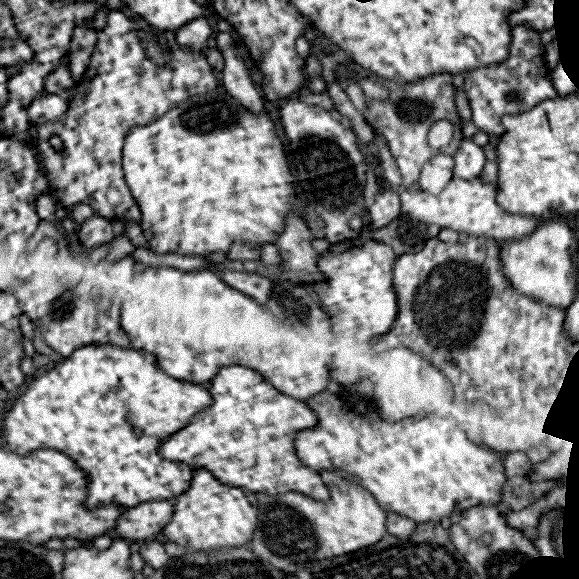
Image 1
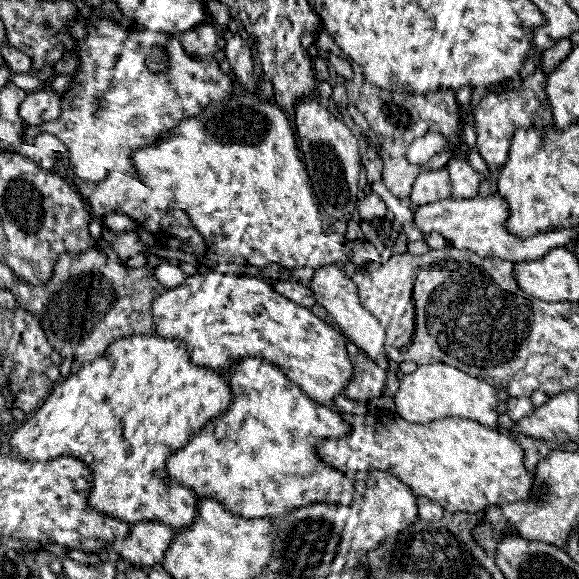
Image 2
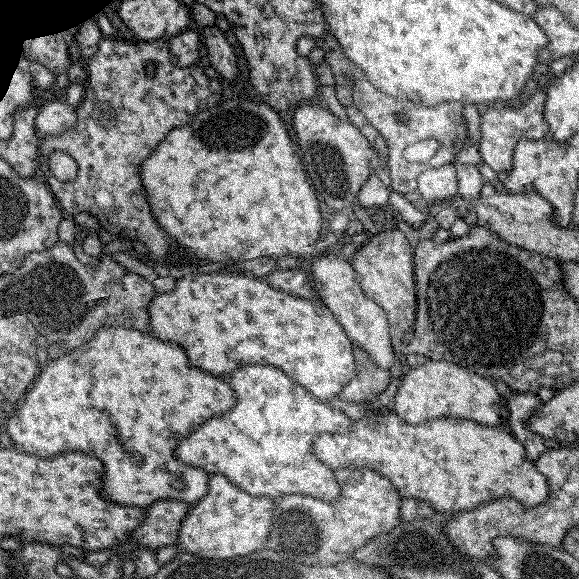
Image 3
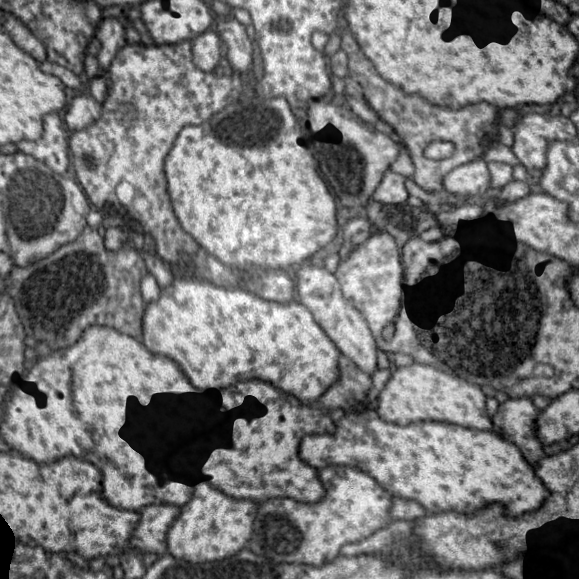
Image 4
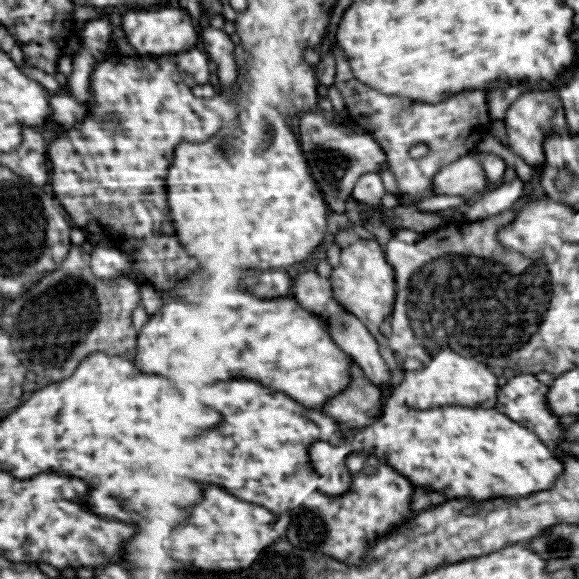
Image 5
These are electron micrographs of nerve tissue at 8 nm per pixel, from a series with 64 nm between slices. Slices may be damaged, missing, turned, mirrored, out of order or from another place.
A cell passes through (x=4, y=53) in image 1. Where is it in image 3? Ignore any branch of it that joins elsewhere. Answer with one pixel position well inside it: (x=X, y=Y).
(x=43, y=78)

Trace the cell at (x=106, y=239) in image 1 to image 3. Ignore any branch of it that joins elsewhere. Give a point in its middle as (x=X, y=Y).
(x=93, y=246)

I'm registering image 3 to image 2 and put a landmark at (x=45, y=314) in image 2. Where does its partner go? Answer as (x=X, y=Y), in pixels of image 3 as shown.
(x=4, y=302)

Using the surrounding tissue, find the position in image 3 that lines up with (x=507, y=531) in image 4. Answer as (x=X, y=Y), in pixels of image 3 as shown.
(x=514, y=531)

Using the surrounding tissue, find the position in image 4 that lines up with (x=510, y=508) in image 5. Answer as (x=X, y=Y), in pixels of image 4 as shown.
(x=497, y=531)

